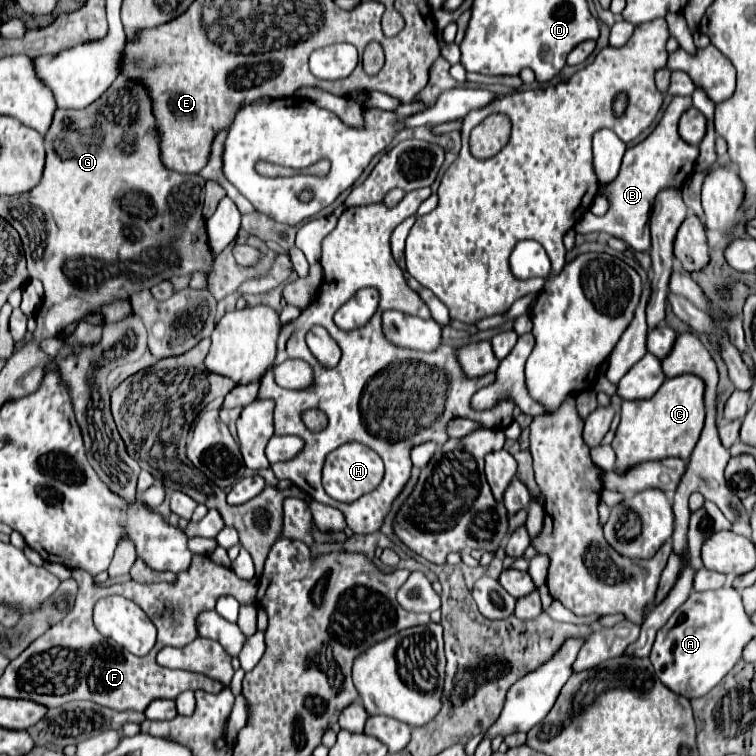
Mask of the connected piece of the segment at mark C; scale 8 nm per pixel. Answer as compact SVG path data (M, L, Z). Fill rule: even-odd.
M677 375L673 379L667 379L661 385L659 393L649 399L623 401L621 423L611 443L617 453L617 471L625 471L631 465L653 459L687 459L699 439L705 421L703 393L705 381L701 381L697 375Z

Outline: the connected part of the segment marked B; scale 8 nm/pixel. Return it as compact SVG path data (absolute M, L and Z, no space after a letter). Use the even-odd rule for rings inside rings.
M675 97L671 101L671 105L667 107L659 125L653 129L653 133L645 141L641 141L625 151L619 175L609 185L605 185L601 191L601 195L605 195L609 199L609 211L603 217L585 213L583 219L575 225L577 233L605 231L613 237L627 241L631 245L631 249L635 249L635 251L647 251L650 248L650 213L657 193L663 187L667 187L667 183L675 183L677 187L683 185L689 179L689 175L693 173L697 155L699 155L699 149L695 145L681 141L681 137L677 133L679 117L689 107L691 107L691 97Z

